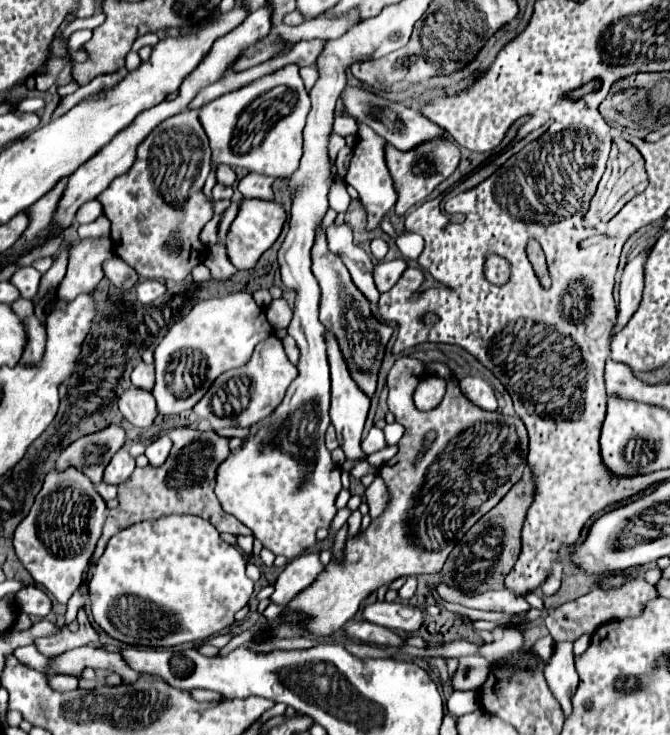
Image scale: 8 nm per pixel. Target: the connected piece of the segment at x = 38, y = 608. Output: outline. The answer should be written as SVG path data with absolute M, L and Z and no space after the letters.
M25 586L15 594L15 604L21 612L33 618L45 618L51 612L51 600L39 586Z

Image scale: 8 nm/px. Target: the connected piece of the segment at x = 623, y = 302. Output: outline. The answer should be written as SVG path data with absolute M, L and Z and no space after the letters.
M651 248L645 250L643 254L639 254L637 258L633 258L631 262L627 262L627 266L623 270L621 284L619 284L617 318L615 318L615 326L613 326L611 334L621 332L639 306L641 292L643 292L643 260L647 258L647 252L651 252Z

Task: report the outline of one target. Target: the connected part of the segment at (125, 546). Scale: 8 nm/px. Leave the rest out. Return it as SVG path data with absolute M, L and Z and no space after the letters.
M173 514L145 520L143 524L135 524L115 534L99 558L89 584L93 618L111 638L123 644L171 648L187 642L209 640L235 624L235 612L241 610L253 594L253 580L247 578L245 566L247 558L243 552L227 544L215 526L203 518Z

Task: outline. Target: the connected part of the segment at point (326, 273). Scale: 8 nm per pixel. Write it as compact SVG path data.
M321 222L315 228L315 244L311 248L311 260L313 260L313 274L321 286L319 318L325 328L331 328L331 332L335 332L335 338L339 340L341 352L347 360L353 380L359 384L359 388L363 388L363 392L367 392L367 396L371 396L377 388L377 372L385 356L385 346L393 334L393 326L383 324L371 316L371 304L359 290L355 290L355 284L351 284L351 276L343 266L343 262L329 252L325 234L321 232Z

